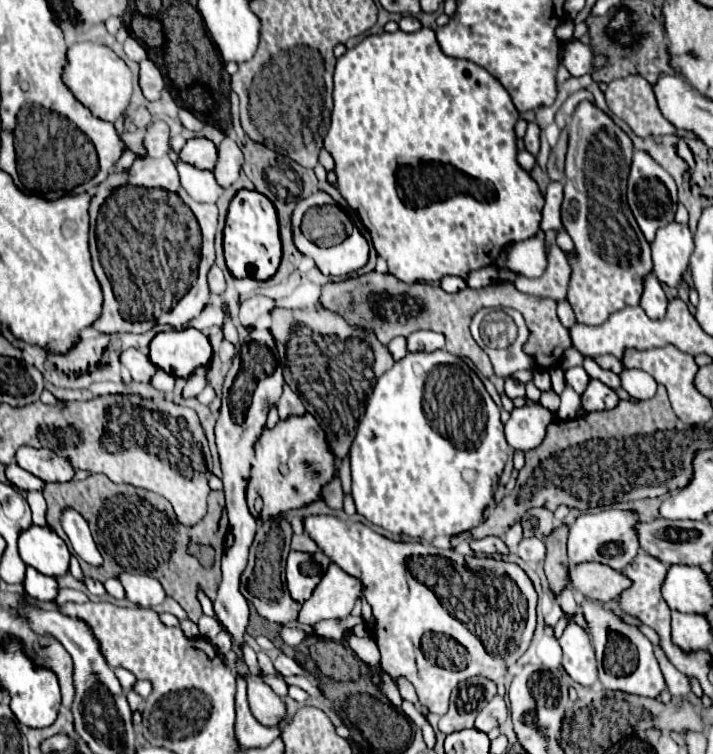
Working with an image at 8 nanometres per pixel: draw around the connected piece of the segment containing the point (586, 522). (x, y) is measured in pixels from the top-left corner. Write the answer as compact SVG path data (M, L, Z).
M596 508L576 518L574 528L568 536L568 558L570 564L580 562L602 562L614 570L622 570L639 552L638 533L636 532L638 515L634 512L613 508Z

